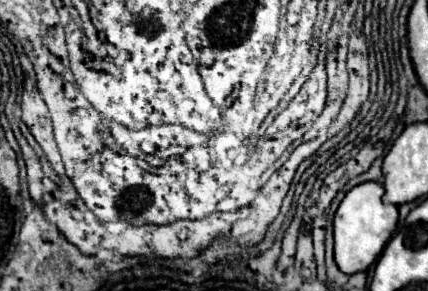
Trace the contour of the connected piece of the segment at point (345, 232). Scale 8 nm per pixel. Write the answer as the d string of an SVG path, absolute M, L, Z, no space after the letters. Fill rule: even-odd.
M364 182L354 186L342 200L334 216L334 258L344 274L368 270L368 266L382 254L386 242L392 238L398 224L398 208L382 202L384 188L378 182Z

